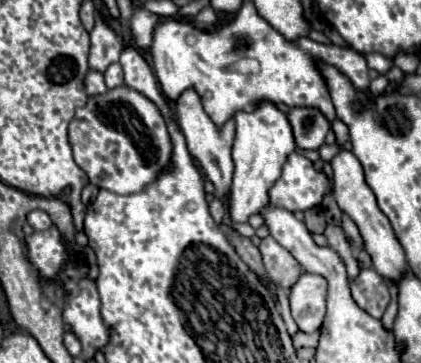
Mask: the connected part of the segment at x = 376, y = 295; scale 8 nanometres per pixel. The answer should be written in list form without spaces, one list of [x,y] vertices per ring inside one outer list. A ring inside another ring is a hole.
[[[361,270],[351,282],[351,296],[359,308],[363,308],[373,318],[381,318],[389,304],[389,288],[385,280],[373,270]]]

